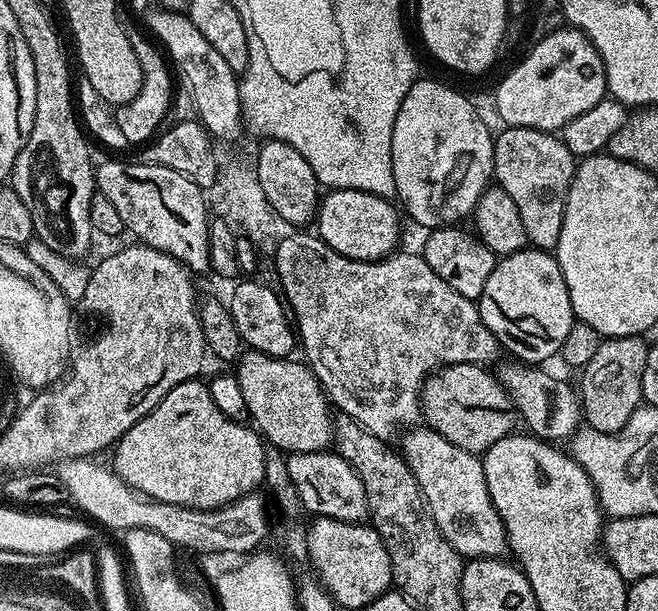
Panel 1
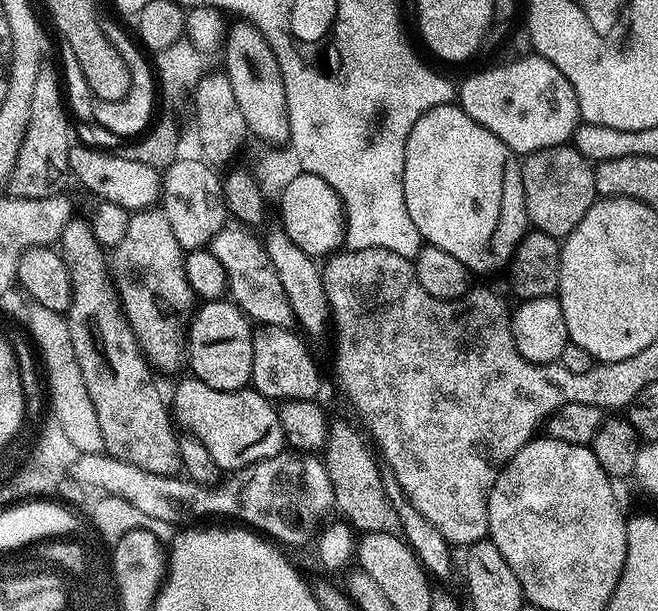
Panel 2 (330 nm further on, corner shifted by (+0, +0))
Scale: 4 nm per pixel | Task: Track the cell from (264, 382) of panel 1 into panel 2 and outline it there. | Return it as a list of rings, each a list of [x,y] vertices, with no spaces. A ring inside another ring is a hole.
[[[348,424],[333,425],[322,459],[332,483],[335,511],[351,524],[357,533],[396,532],[396,511],[390,498],[386,498],[386,490],[382,486],[381,465],[376,465],[376,460],[368,449],[369,441],[365,440]]]

